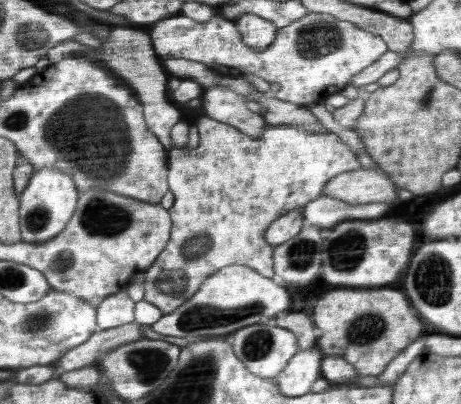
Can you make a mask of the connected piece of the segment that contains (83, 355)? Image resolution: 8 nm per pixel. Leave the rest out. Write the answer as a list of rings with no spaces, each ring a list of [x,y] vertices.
[[[135,320],[122,326],[95,331],[84,344],[68,350],[62,358],[53,362],[52,368],[56,372],[56,378],[58,378],[61,374],[72,370],[94,365],[102,356],[106,355],[106,351],[116,348],[122,343],[144,338],[144,332]]]

